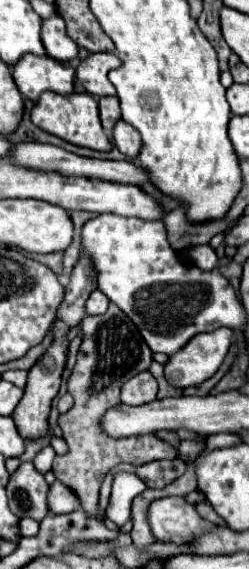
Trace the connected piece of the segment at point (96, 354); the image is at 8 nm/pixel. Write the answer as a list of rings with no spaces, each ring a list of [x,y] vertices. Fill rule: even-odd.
[[[110,303],[108,311],[104,315],[86,317],[82,321],[82,347],[78,353],[76,367],[68,379],[68,393],[74,397],[74,407],[60,415],[58,425],[62,427],[62,437],[68,445],[68,453],[54,459],[52,473],[58,481],[62,481],[80,501],[80,509],[88,517],[98,517],[98,489],[104,479],[104,475],[116,467],[118,463],[130,463],[130,465],[146,465],[150,461],[160,459],[176,459],[178,451],[158,439],[154,433],[148,435],[132,435],[124,439],[108,437],[100,423],[104,413],[110,407],[120,405],[120,387],[132,379],[134,375],[146,371],[152,363],[152,351],[142,341],[140,331],[136,325],[126,317],[124,311],[120,311],[114,303]]]

